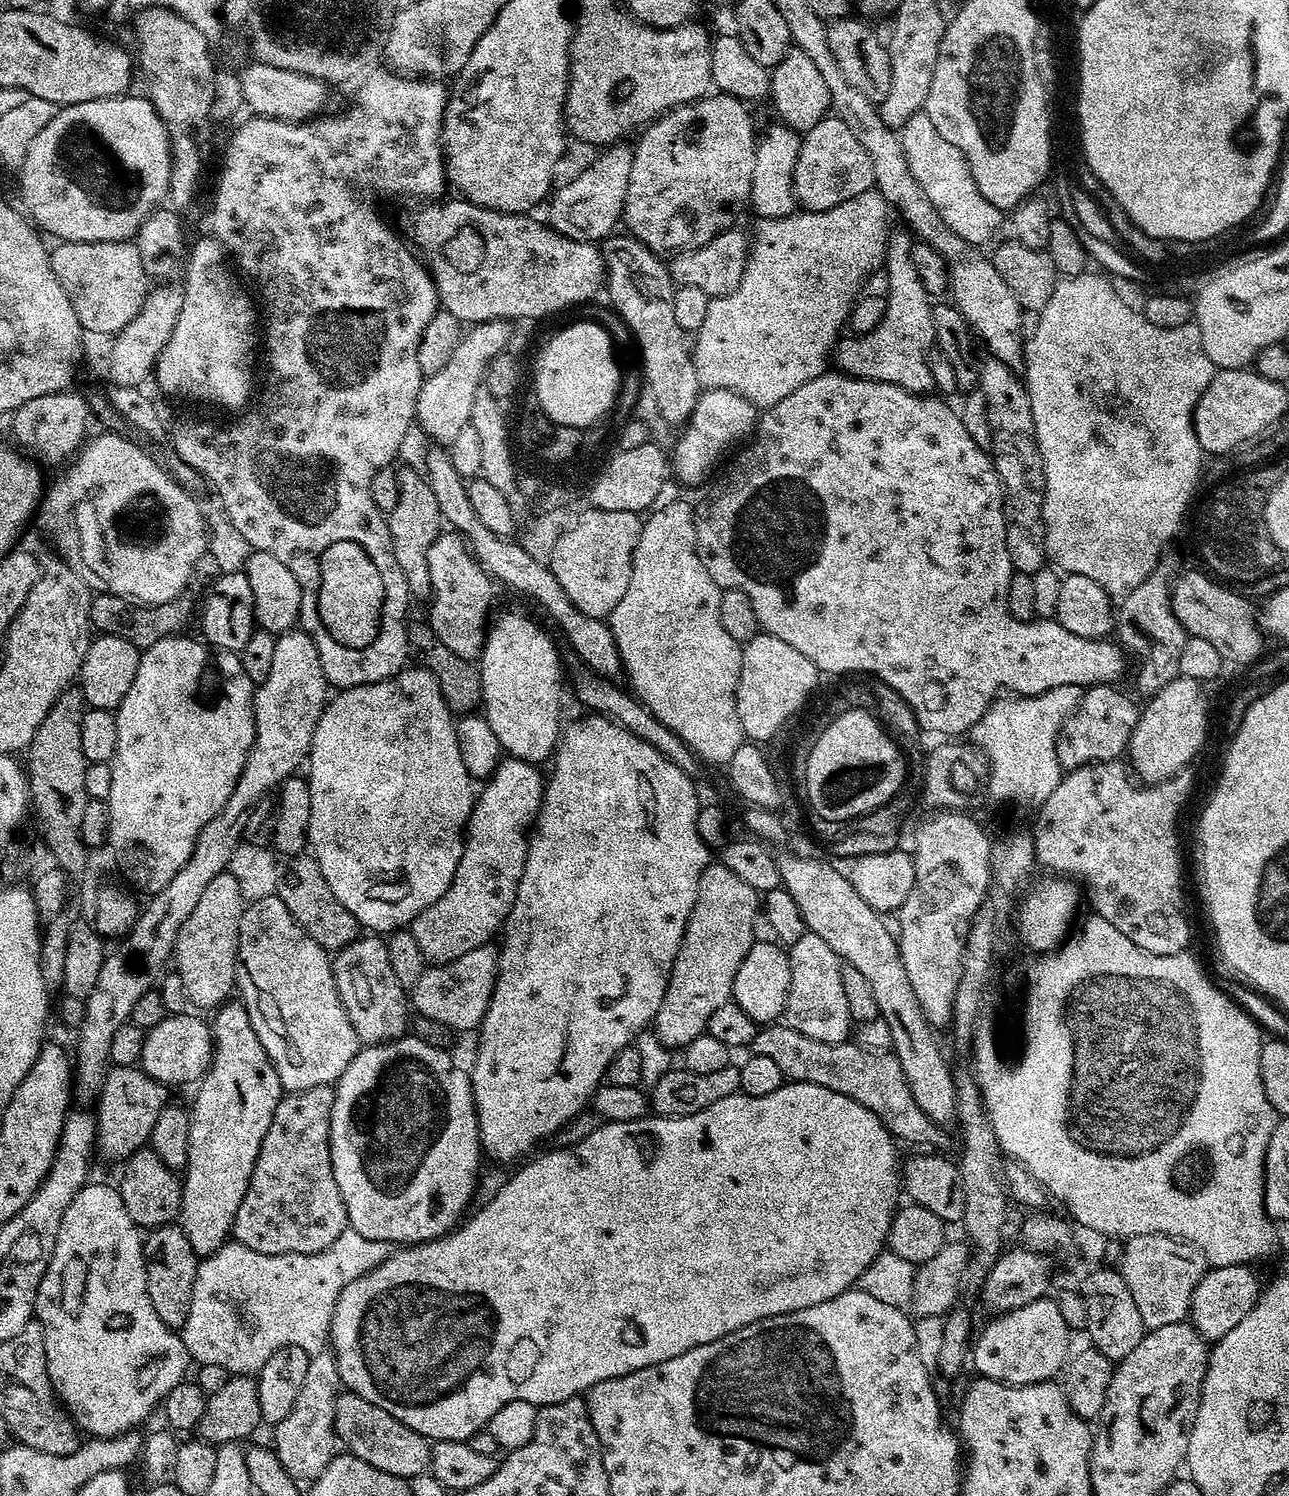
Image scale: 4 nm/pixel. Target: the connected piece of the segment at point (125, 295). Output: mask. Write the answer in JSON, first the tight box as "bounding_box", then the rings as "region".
{"bounding_box":[51,240,150,337],"region":[[[132,240],[118,242],[60,242],[51,249],[52,269],[66,290],[66,298],[78,314],[78,322],[85,333],[115,337],[142,310],[150,291],[150,278],[142,266]]]}

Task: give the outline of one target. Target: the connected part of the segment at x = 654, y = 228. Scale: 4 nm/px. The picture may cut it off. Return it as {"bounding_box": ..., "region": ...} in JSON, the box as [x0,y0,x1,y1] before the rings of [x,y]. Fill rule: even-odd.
{"bounding_box":[622,94,758,258],"region":[[[709,94],[665,112],[635,137],[622,217],[622,224],[628,227],[625,228],[627,235],[645,244],[657,256],[671,258],[698,246],[706,246],[710,238],[729,231],[735,225],[732,223],[736,215],[752,199],[750,186],[754,178],[758,130],[756,132],[752,126],[748,108],[749,105],[737,96]]]}

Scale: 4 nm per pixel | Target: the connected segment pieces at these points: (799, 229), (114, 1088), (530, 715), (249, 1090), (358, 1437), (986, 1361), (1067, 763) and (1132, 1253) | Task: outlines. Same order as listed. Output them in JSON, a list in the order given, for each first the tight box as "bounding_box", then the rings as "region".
[{"bounding_box":[692,190,890,410],"region":[[[873,190],[846,198],[846,202],[838,202],[830,210],[793,210],[788,216],[757,219],[750,231],[748,261],[738,286],[730,294],[709,299],[706,318],[694,333],[692,361],[701,386],[742,394],[742,398],[763,410],[772,408],[782,398],[794,394],[798,386],[806,386],[806,382],[822,375],[841,339],[840,327],[847,325],[852,306],[861,295],[860,287],[868,271],[884,259],[890,235],[888,215],[887,202],[880,192]]]},{"bounding_box":[94,1067,169,1162],"region":[[[109,1067],[104,1084],[94,1101],[96,1118],[95,1151],[108,1160],[123,1162],[151,1141],[154,1122],[165,1104],[169,1103],[169,1089],[144,1073],[143,1068]]]},{"bounding_box":[478,612,562,766],"region":[[[504,612],[500,617],[491,621],[488,629],[488,636],[484,640],[484,650],[480,653],[478,661],[480,669],[480,681],[482,682],[482,694],[480,695],[482,701],[482,714],[490,722],[490,730],[494,730],[495,736],[498,738],[501,749],[511,759],[524,760],[528,764],[537,766],[543,765],[543,760],[547,761],[549,757],[556,751],[556,746],[562,731],[562,723],[560,724],[560,652],[556,649],[556,644],[531,620],[528,616],[523,616],[520,612]]]},{"bounding_box":[178,1002,282,1258],"region":[[[225,1002],[215,1009],[211,1017],[210,1027],[212,1029],[212,1065],[208,1067],[208,1072],[198,1082],[195,1089],[196,1101],[190,1104],[190,1150],[188,1151],[188,1167],[182,1172],[182,1202],[180,1203],[180,1215],[178,1217],[179,1227],[184,1229],[186,1238],[190,1238],[190,1246],[194,1246],[197,1257],[203,1258],[214,1254],[222,1247],[232,1235],[234,1218],[238,1214],[238,1206],[242,1206],[242,1198],[246,1198],[246,1186],[250,1186],[250,1174],[254,1174],[254,1162],[258,1162],[258,1150],[262,1150],[262,1138],[266,1138],[266,1130],[270,1130],[270,1122],[274,1122],[274,1110],[278,1110],[278,1102],[282,1095],[280,1079],[262,1046],[258,1042],[258,1034],[254,1034],[254,1026],[250,1022],[250,1014],[246,1011],[243,1003]]]},{"bounding_box":[335,1391,431,1480],"region":[[[343,1391],[335,1402],[335,1432],[345,1451],[364,1462],[396,1477],[411,1480],[423,1475],[431,1465],[431,1443],[417,1431],[407,1427],[386,1410],[379,1409],[360,1395]]]},{"bounding_box":[970,1299,1070,1384],"region":[[[1055,1299],[1035,1300],[1012,1312],[997,1315],[981,1332],[979,1329],[970,1348],[970,1364],[980,1371],[977,1373],[983,1379],[997,1380],[1000,1384],[1043,1384],[1065,1367],[1070,1356],[1068,1336],[1070,1329]]]},{"bounding_box":[1056,684,1141,769],"region":[[[1093,684],[1081,695],[1078,706],[1068,715],[1056,739],[1061,769],[1099,764],[1101,760],[1120,760],[1125,755],[1141,709],[1138,704],[1136,708],[1135,702],[1118,689],[1111,684]]]},{"bounding_box":[1118,1232,1206,1329],"region":[[[1157,1232],[1129,1236],[1122,1245],[1118,1270],[1130,1290],[1130,1298],[1134,1298],[1134,1306],[1138,1306],[1138,1314],[1142,1314],[1145,1329],[1187,1321],[1192,1311],[1192,1295],[1206,1271],[1204,1255],[1186,1240]]]}]

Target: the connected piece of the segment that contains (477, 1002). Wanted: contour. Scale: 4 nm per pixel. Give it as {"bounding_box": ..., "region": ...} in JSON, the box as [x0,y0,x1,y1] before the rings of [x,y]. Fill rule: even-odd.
{"bounding_box":[410,942,497,1034],"region":[[[489,942],[478,946],[478,950],[470,950],[470,954],[462,954],[462,958],[454,958],[449,964],[425,967],[422,978],[410,990],[411,1007],[421,1016],[450,1026],[456,1034],[479,1029],[496,985],[497,959],[497,945]]]}

